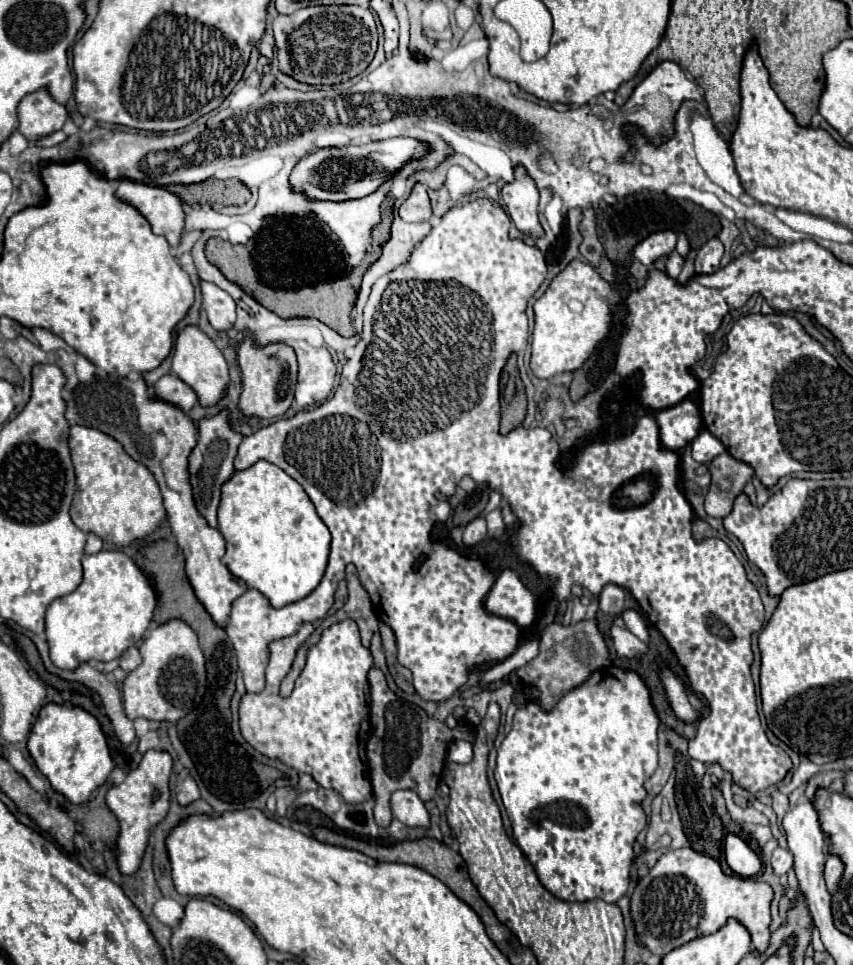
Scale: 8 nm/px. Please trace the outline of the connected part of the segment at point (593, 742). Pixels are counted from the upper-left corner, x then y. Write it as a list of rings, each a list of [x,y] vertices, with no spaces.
[[[610,666],[610,668],[602,668],[602,670],[594,672],[582,686],[564,694],[562,700],[552,708],[552,712],[544,712],[540,706],[532,706],[532,704],[534,702],[530,702],[530,706],[518,708],[518,712],[514,714],[512,730],[508,732],[508,736],[502,740],[500,748],[497,749],[494,770],[494,778],[498,782],[498,790],[500,790],[504,808],[510,816],[510,822],[512,822],[514,840],[520,846],[520,850],[526,854],[530,864],[536,868],[540,882],[556,898],[568,900],[568,902],[584,902],[584,900],[592,900],[592,898],[600,898],[604,902],[616,902],[618,898],[622,898],[628,892],[630,868],[634,862],[634,842],[636,842],[636,836],[640,834],[640,830],[648,822],[646,814],[640,806],[640,802],[646,798],[646,790],[644,790],[642,780],[650,778],[654,774],[654,770],[658,768],[658,724],[660,724],[660,720],[650,704],[648,688],[644,686],[644,682],[640,680],[638,674]]]

